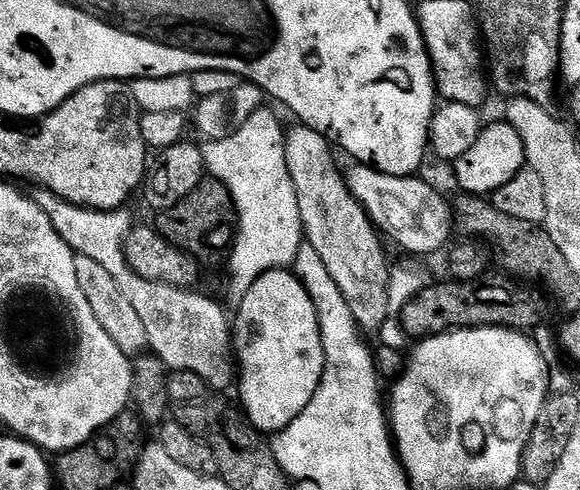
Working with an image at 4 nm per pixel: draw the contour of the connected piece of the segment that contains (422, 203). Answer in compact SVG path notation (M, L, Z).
M354 163L352 167L344 169L345 183L382 237L390 236L403 251L414 252L417 256L429 256L441 247L444 249L454 239L455 225L450 201L445 201L427 181L417 180L421 178L416 175L383 174L367 164Z

